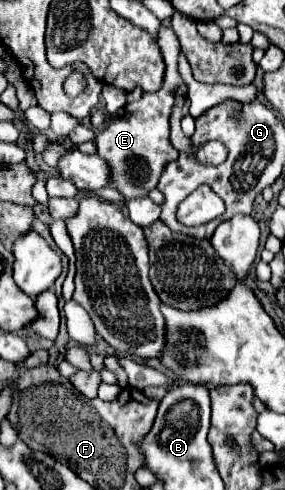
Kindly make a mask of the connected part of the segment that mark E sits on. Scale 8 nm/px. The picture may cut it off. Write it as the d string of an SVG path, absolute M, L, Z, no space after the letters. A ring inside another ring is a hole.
M161 26L157 32L157 42L163 52L163 60L167 64L165 70L165 80L161 90L143 94L139 102L125 104L119 108L115 114L111 114L101 132L95 136L95 146L97 154L103 156L111 164L111 172L115 176L115 188L125 196L125 198L145 198L151 190L157 188L159 176L163 172L163 164L171 162L179 152L171 148L167 136L169 136L169 120L167 116L171 114L171 102L175 100L175 88L183 82L177 70L177 56L179 56L179 38L175 36L173 28Z

